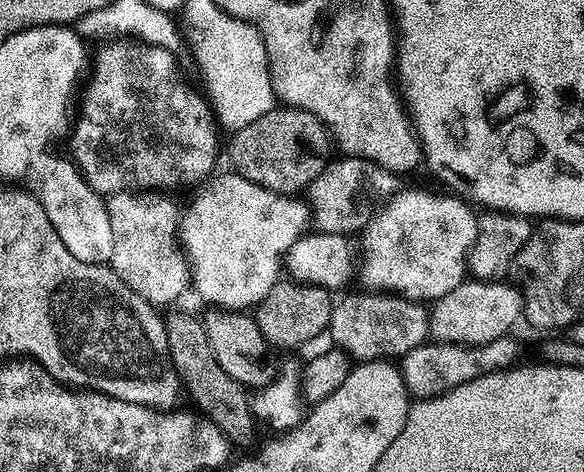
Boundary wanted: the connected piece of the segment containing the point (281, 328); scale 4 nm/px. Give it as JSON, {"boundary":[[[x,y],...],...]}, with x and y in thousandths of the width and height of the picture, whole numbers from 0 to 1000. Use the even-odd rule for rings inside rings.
{"boundary":[[[479,591],[452,625],[449,640],[433,657],[435,680],[443,689],[445,708],[457,733],[471,731],[476,739],[510,744],[515,731],[538,710],[565,693],[565,669],[572,657],[572,638],[563,612],[545,604],[519,604],[514,595]]]}

